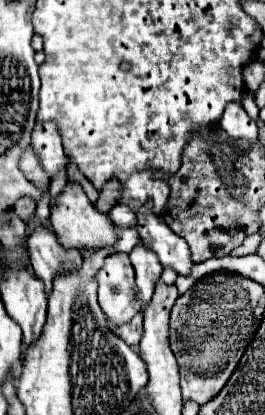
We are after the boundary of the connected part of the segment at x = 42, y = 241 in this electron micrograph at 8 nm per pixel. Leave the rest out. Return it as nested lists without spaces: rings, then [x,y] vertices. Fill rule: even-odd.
[[[38,227],[28,235],[26,247],[30,251],[30,263],[34,267],[36,277],[46,285],[46,295],[50,295],[52,281],[56,275],[82,267],[80,251],[64,249],[58,243],[56,235],[44,227]]]

